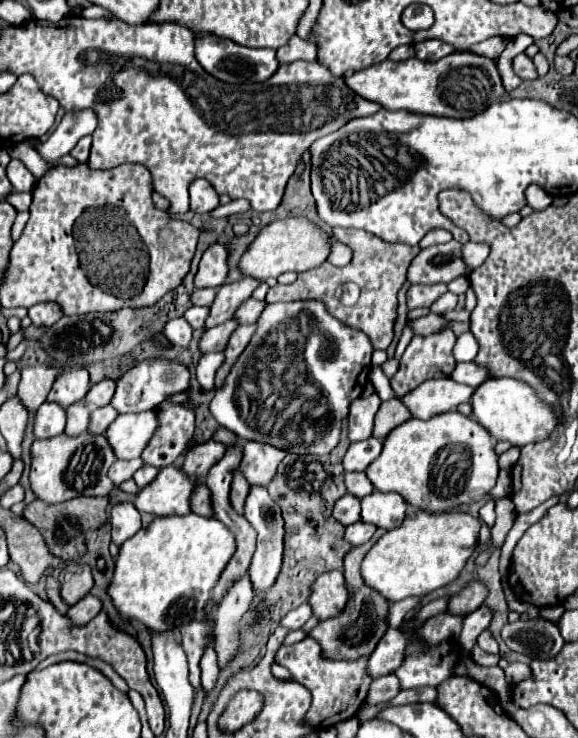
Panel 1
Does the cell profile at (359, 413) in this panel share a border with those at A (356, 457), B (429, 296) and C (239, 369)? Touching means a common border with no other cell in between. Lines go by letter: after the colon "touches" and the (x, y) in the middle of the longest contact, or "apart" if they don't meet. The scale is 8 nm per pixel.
A: touches (362, 439)
B: apart
C: touches (350, 403)

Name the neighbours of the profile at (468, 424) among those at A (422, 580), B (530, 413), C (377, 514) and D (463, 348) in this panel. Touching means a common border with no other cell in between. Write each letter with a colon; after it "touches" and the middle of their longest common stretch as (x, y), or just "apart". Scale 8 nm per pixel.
A: touches (435, 511)
B: touches (484, 427)
C: touches (397, 493)
D: apart

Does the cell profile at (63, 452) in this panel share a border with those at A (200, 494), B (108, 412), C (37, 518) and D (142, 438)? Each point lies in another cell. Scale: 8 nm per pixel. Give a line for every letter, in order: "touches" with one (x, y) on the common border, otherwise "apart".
A: apart
B: touches (96, 433)
C: touches (71, 498)
D: touches (111, 446)

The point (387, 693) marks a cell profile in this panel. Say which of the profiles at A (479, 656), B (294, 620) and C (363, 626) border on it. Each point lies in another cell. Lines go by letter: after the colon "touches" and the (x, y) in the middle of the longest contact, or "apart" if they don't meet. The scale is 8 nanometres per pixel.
A: apart
B: apart
C: apart

